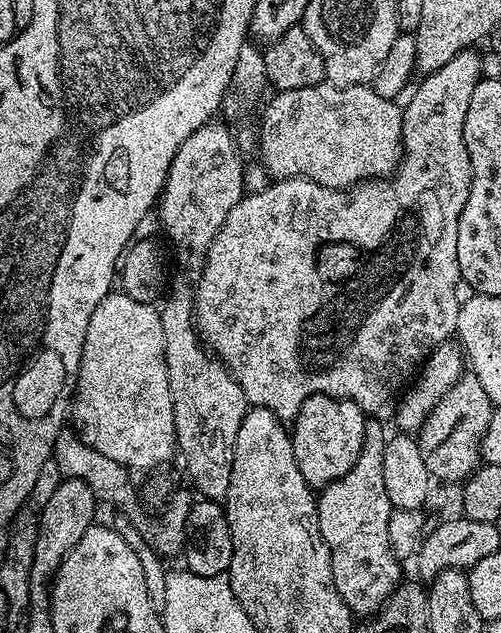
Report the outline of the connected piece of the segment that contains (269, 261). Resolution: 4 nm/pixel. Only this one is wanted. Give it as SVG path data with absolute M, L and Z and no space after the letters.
M466 50L455 54L447 66L439 66L439 70L428 73L422 79L425 81L417 89L412 89L413 97L404 101L401 114L401 162L392 176L366 180L344 190L328 188L304 180L301 176L294 176L291 180L274 179L265 189L242 196L235 210L227 214L227 222L223 222L219 234L215 234L215 242L211 242L205 262L199 269L201 277L197 280L197 292L193 296L193 315L198 336L205 347L229 369L235 382L239 382L250 405L271 410L283 422L291 422L307 398L324 394L340 400L353 400L366 414L376 413L373 411L383 407L393 395L396 397L416 377L425 359L456 333L462 302L462 297L457 296L457 284L462 283L457 261L459 218L469 197L473 177L471 158L467 154L463 138L463 122L467 122L467 106L471 103L471 94L475 94L475 86L483 79L482 57L475 53L476 51Z

